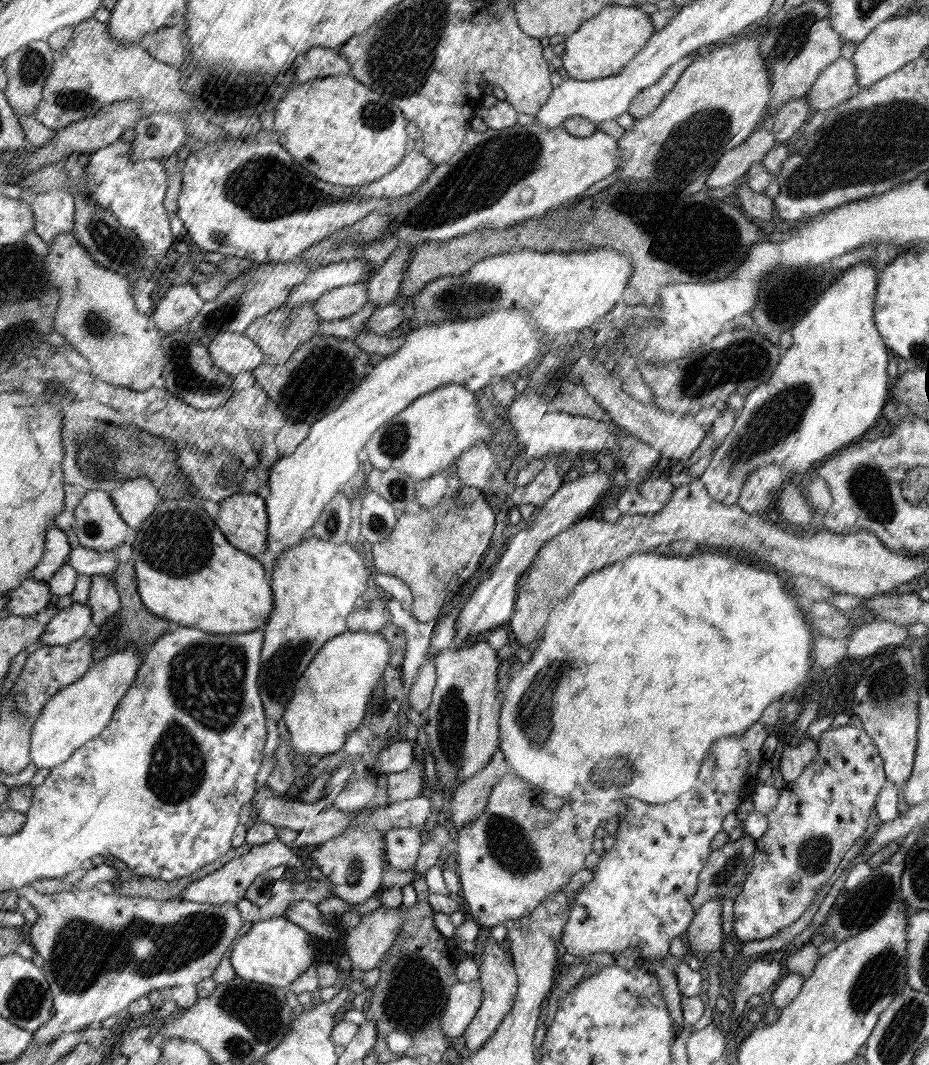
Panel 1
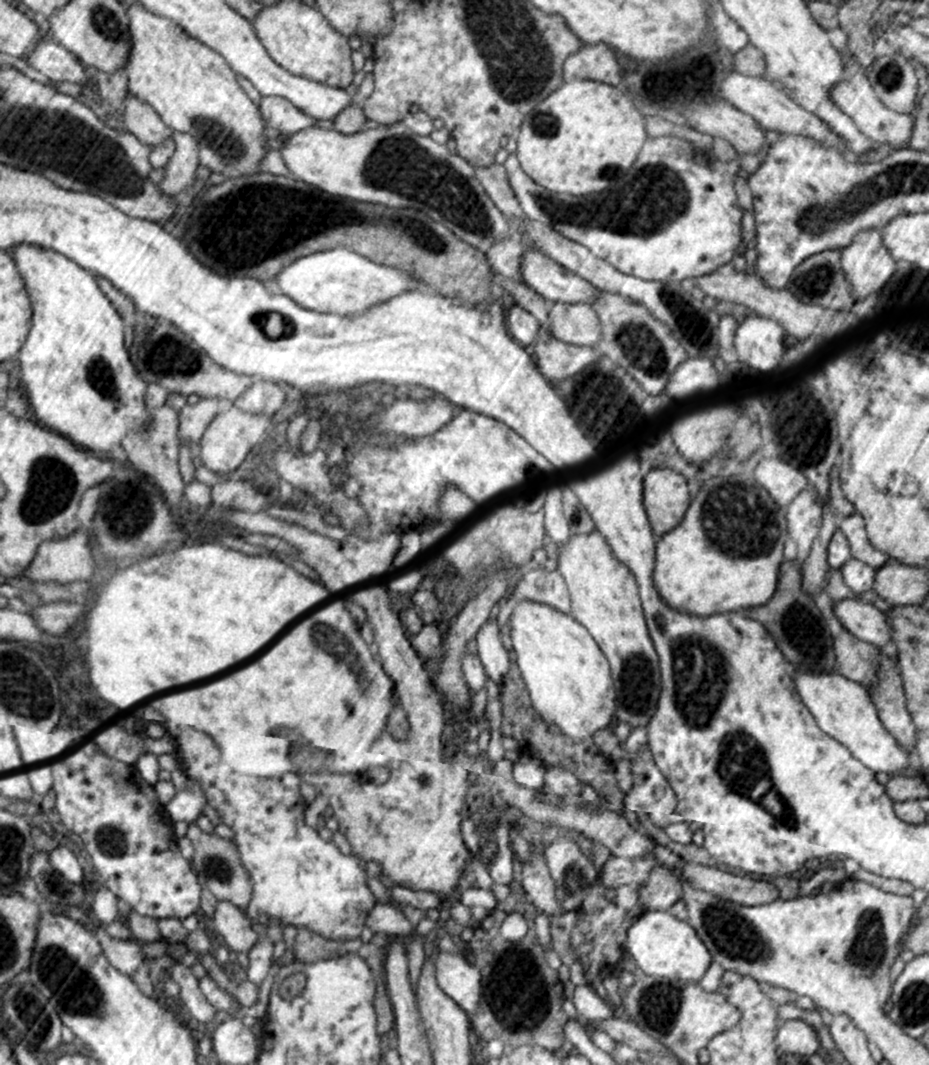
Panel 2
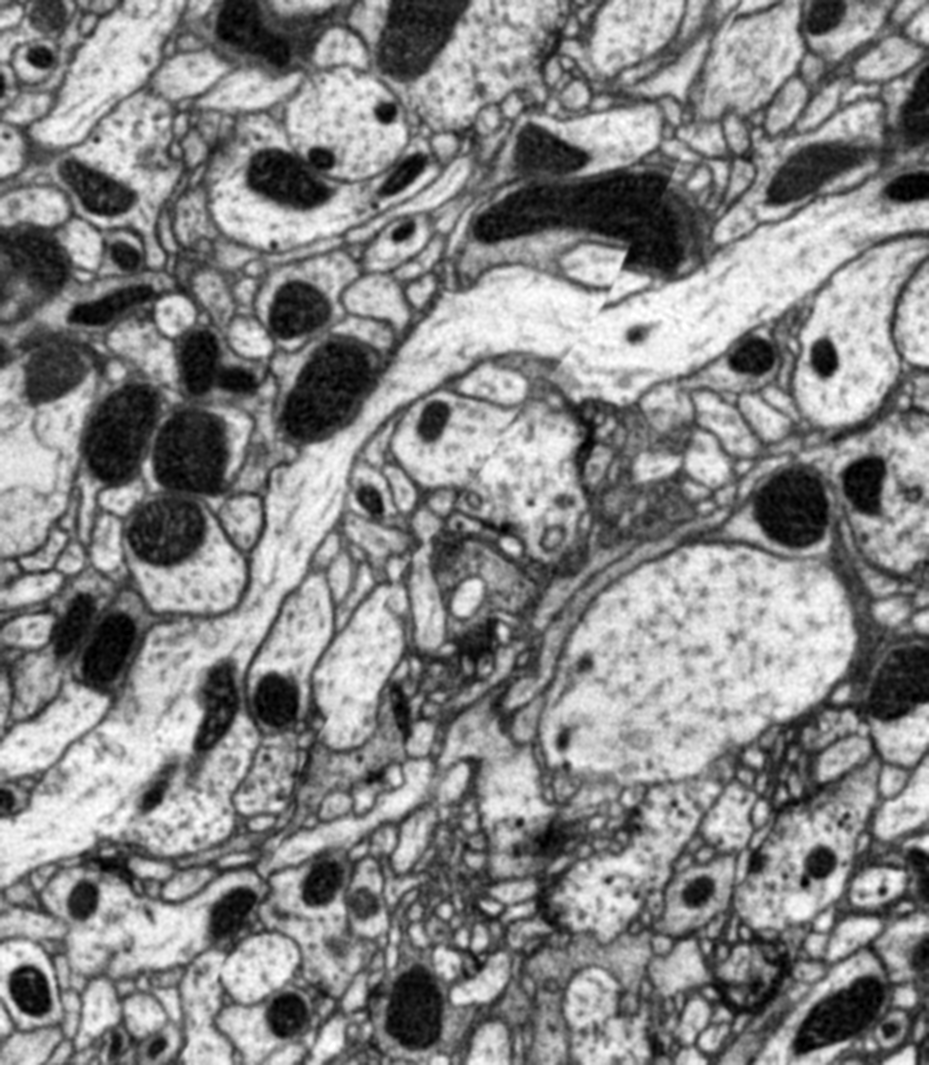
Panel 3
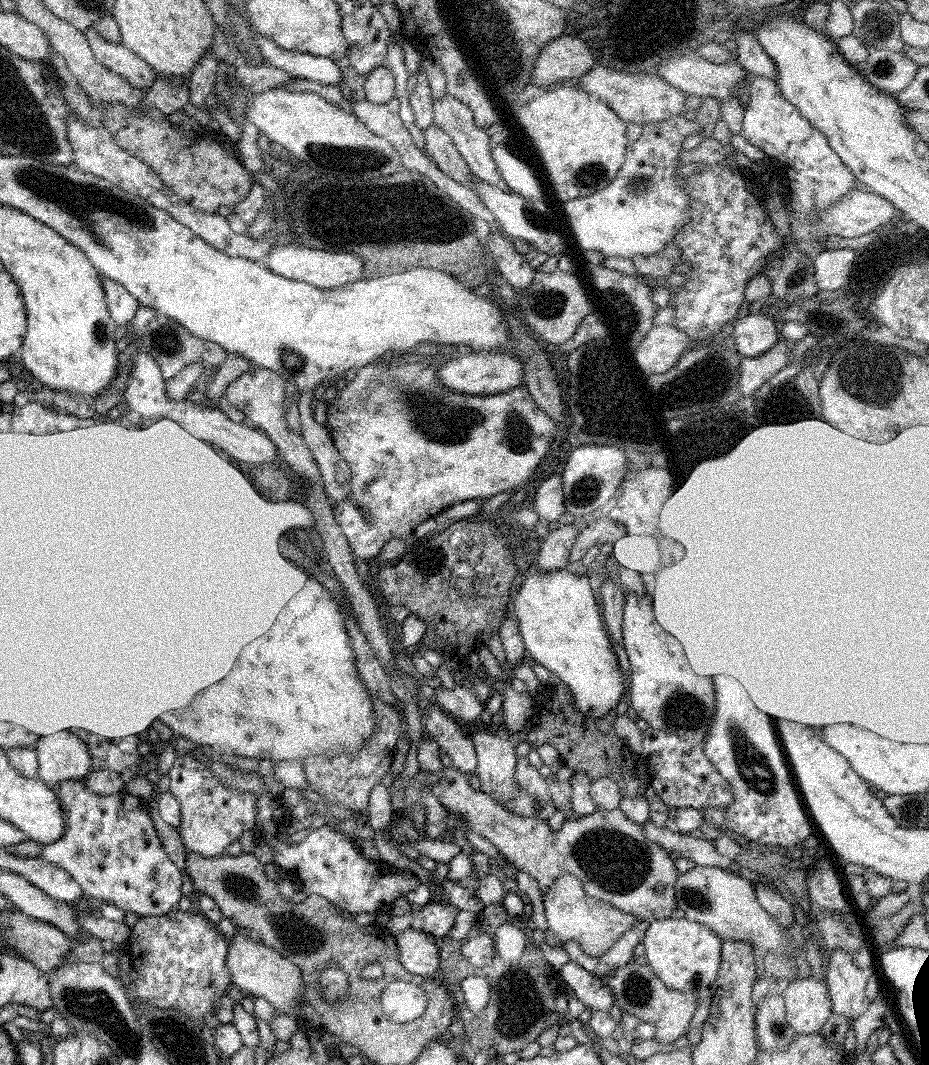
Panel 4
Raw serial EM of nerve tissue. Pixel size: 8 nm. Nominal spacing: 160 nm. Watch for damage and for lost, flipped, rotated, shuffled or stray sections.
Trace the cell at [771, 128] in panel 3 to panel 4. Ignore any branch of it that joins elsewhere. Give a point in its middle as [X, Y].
[119, 59]

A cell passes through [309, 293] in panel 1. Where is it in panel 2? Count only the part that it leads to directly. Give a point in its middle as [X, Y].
[541, 273]

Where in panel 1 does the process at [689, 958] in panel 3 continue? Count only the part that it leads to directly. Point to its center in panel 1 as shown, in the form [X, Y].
[704, 936]

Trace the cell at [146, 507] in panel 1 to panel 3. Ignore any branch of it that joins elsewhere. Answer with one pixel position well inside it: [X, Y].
[121, 501]

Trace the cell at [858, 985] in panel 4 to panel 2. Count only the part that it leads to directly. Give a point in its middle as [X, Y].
[851, 1040]

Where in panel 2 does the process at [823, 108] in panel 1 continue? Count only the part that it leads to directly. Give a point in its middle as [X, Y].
[51, 59]

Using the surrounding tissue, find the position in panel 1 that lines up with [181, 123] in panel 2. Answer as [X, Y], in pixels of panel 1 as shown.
[742, 115]

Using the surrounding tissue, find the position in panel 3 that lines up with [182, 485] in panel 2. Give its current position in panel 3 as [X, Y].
[735, 485]

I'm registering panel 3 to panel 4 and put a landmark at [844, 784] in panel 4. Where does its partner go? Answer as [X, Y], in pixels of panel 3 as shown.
[76, 769]

